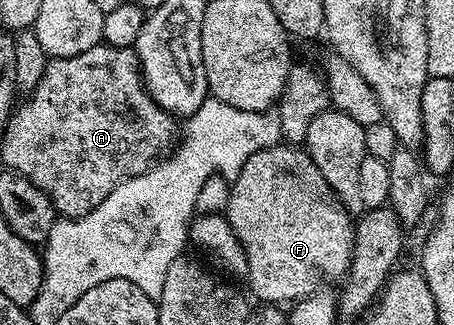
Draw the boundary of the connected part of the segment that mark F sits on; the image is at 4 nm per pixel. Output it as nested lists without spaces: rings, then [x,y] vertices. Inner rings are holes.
[[[281,144],[279,146],[271,146],[265,150],[259,150],[250,155],[246,160],[246,164],[239,166],[235,174],[236,179],[232,182],[232,191],[228,194],[226,217],[228,223],[232,226],[232,231],[239,238],[240,245],[244,248],[246,264],[248,265],[246,271],[248,286],[260,297],[259,301],[264,304],[285,304],[284,302],[292,304],[299,299],[308,297],[310,294],[317,293],[321,289],[320,281],[323,278],[328,282],[339,283],[344,275],[348,273],[350,260],[352,259],[352,250],[356,247],[354,218],[350,211],[340,203],[340,197],[330,188],[330,184],[326,184],[326,179],[322,176],[318,164],[314,164],[314,160],[308,155],[307,149],[301,148],[296,144]]]

